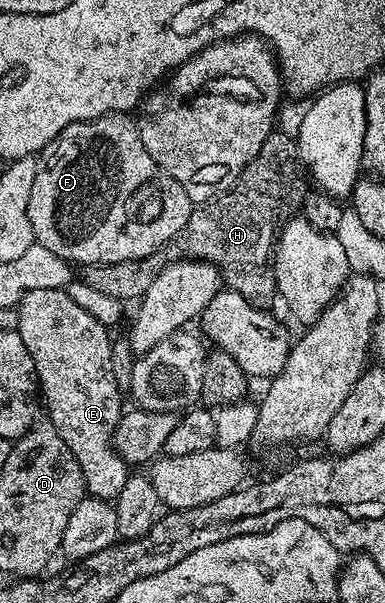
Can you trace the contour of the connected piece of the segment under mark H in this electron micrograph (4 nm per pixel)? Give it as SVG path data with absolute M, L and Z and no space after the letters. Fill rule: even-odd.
M279 131L272 132L268 139L264 139L264 147L256 151L256 159L252 159L244 167L244 171L236 179L236 183L221 197L214 198L209 203L202 203L191 212L188 223L166 245L162 245L152 255L145 256L142 260L125 260L124 263L89 265L82 273L82 279L96 291L104 292L114 299L120 299L123 303L141 300L155 282L161 269L176 261L207 261L221 273L221 280L225 288L233 293L244 295L251 305L259 307L269 306L269 301L276 297L274 284L274 270L272 258L276 252L276 242L279 236L280 226L291 215L297 214L302 208L302 200L305 199L308 186L308 173L304 168L301 155L298 153L298 143L293 137Z

